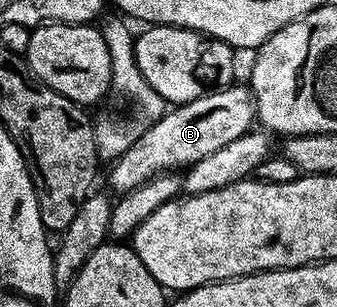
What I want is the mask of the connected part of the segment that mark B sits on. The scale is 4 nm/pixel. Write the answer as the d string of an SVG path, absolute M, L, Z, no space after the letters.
M237 86L224 87L190 103L178 103L166 110L160 119L154 119L135 145L131 145L131 149L127 149L127 153L120 155L110 166L113 168L109 171L108 190L124 193L151 181L156 175L188 168L189 164L203 161L203 157L215 153L215 149L231 145L235 137L247 134L255 123L253 96L248 86Z

